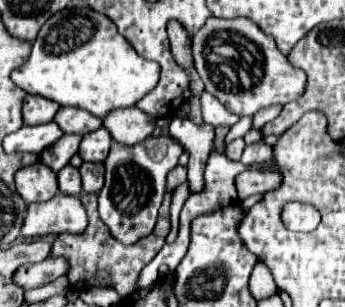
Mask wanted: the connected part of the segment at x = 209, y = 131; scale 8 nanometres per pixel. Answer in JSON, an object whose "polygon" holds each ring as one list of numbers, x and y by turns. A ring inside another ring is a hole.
{"polygon":[[173,118,169,124,171,138,179,140,189,154,187,182,191,192,199,192,203,188,203,168,213,148,213,130,215,128,211,124,195,124,191,118]]}

